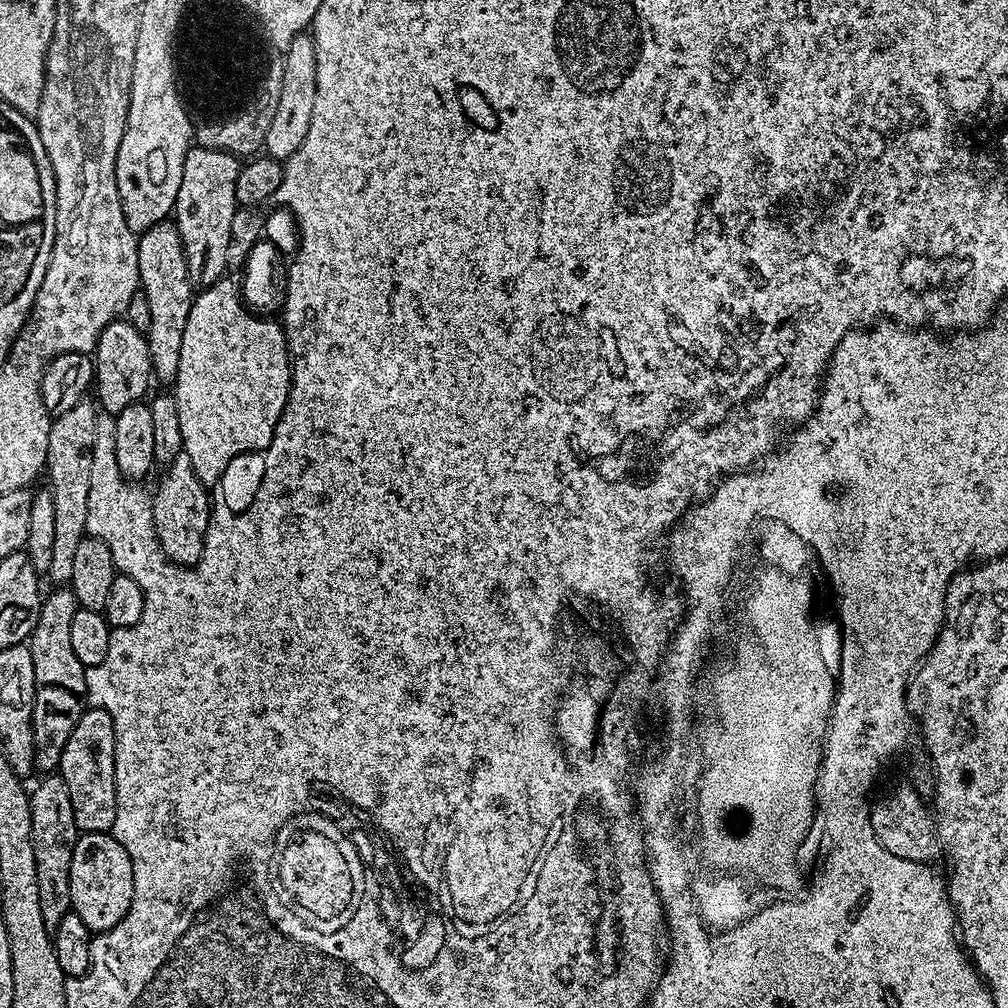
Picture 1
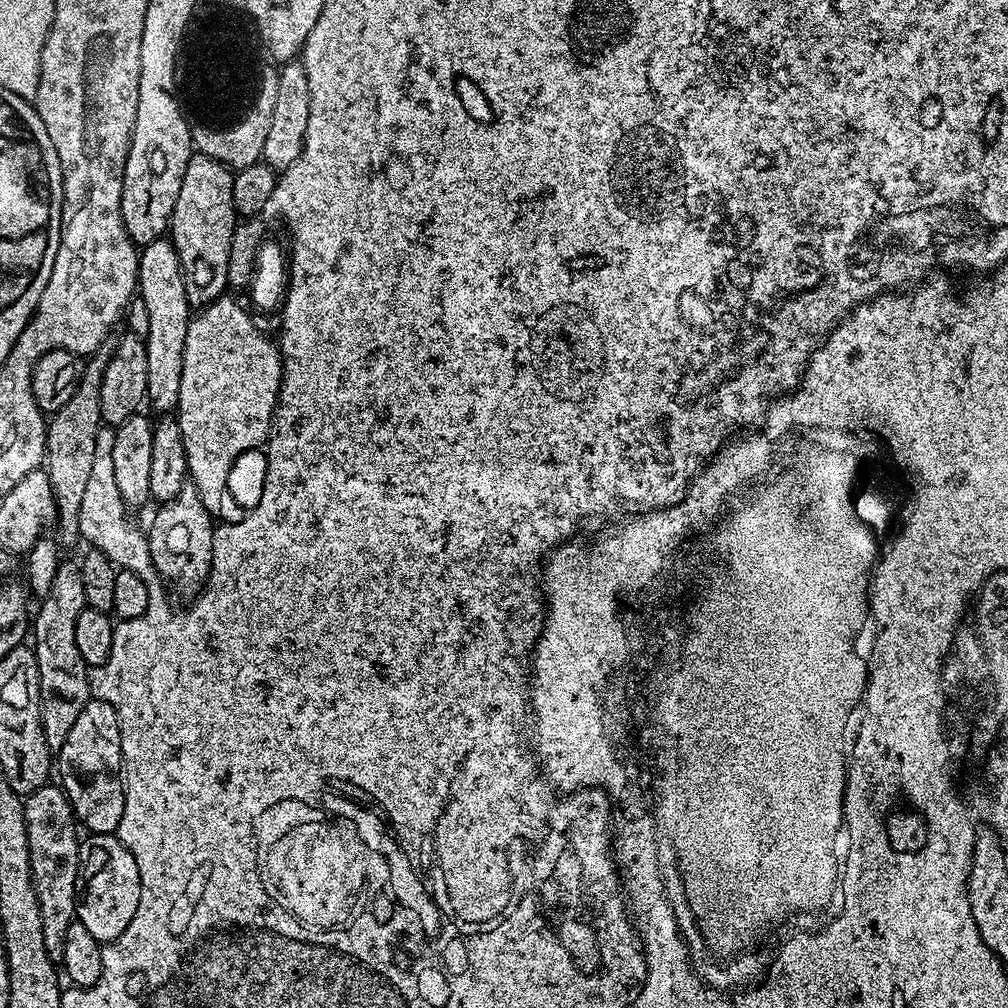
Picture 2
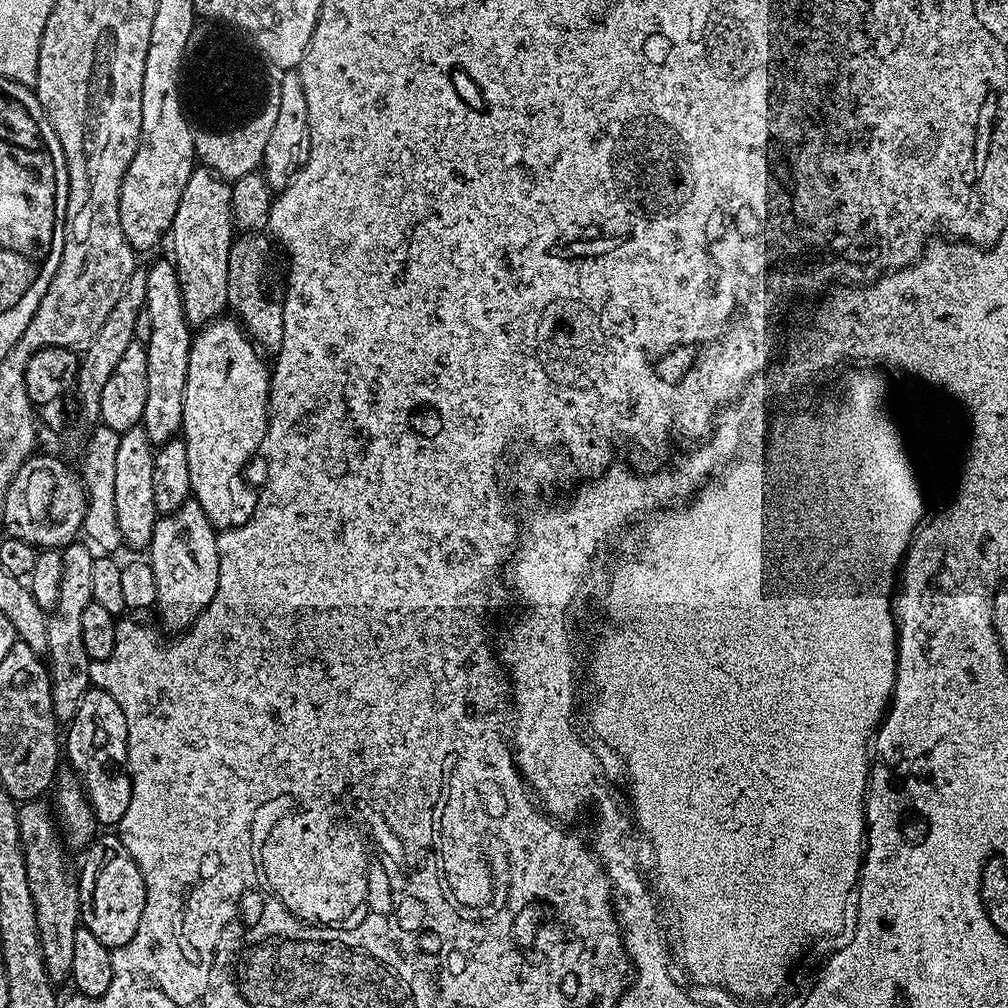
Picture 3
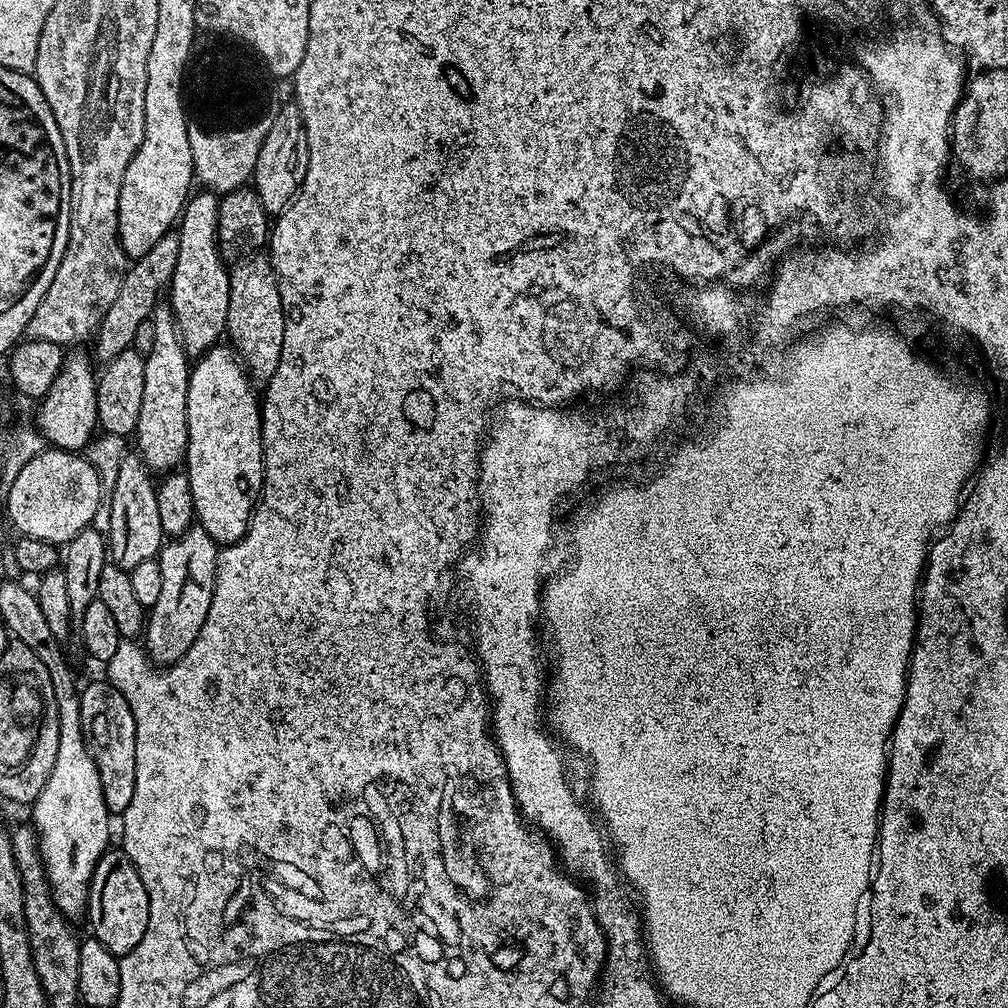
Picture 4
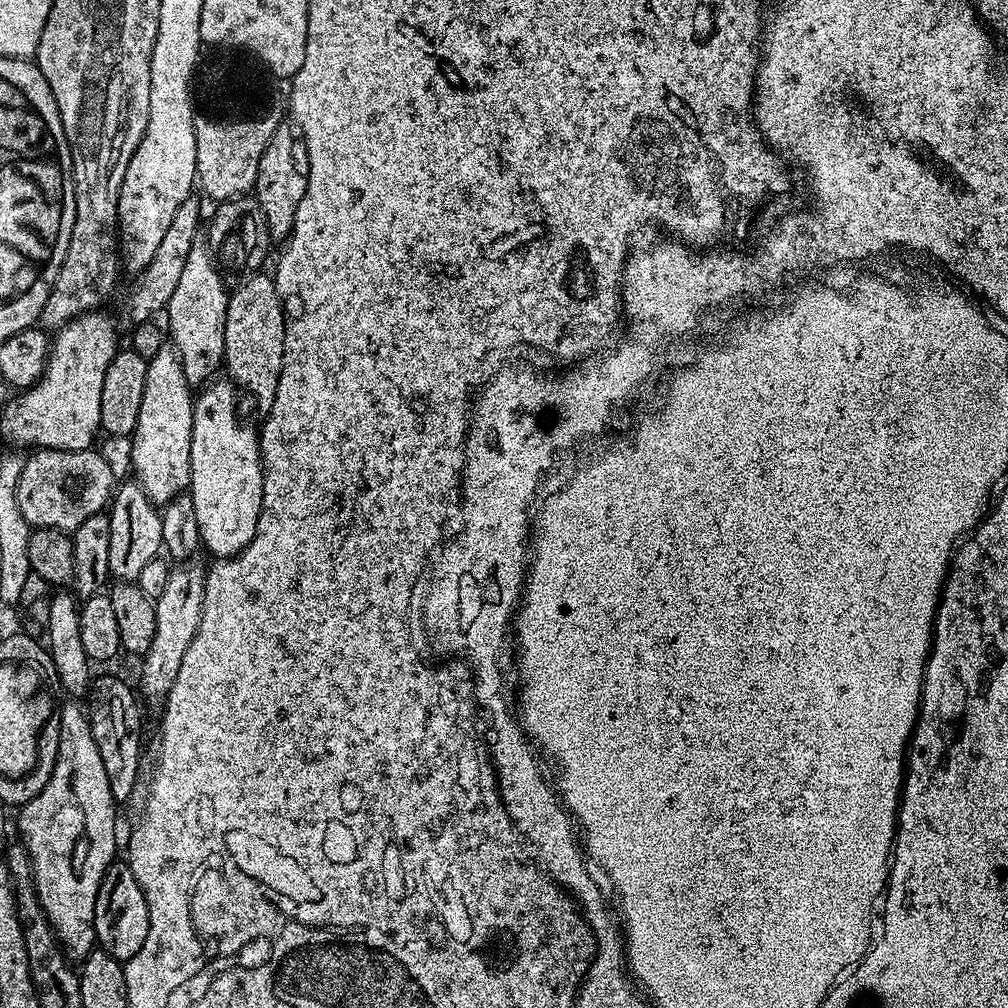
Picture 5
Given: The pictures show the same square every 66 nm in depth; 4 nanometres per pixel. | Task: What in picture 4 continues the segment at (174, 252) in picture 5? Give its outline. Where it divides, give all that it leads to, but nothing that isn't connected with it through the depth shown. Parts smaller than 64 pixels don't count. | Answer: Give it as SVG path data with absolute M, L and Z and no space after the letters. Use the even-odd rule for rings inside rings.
M175 231L168 232L146 254L135 257L129 263L124 277L122 278L122 290L118 290L118 298L110 310L102 318L99 328L94 333L96 340L96 356L94 360L97 365L103 366L110 363L122 350L132 347L134 333L138 331L141 322L146 322L151 317L156 305L161 303L160 291L167 289L172 282L174 266L178 266L178 235Z

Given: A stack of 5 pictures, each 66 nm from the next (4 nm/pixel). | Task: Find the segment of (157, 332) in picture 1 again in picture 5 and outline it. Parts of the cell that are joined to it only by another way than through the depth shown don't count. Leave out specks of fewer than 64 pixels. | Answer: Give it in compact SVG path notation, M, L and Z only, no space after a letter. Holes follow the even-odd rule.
M171 346L158 350L158 354L148 361L146 390L142 390L142 406L138 406L138 422L131 435L131 471L135 483L142 486L154 505L163 506L176 495L189 491L192 483L190 438L194 426L193 403L194 392L182 370L180 355Z

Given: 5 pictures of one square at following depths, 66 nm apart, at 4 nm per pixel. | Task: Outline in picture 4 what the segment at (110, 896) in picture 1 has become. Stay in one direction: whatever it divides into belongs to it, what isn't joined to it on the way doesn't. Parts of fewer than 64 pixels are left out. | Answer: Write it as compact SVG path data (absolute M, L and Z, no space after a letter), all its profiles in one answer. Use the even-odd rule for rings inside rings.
M109 850L100 855L94 866L92 881L88 887L88 911L86 921L92 927L91 935L106 950L113 952L117 958L125 956L146 934L150 922L150 898L146 886L130 858L122 850Z

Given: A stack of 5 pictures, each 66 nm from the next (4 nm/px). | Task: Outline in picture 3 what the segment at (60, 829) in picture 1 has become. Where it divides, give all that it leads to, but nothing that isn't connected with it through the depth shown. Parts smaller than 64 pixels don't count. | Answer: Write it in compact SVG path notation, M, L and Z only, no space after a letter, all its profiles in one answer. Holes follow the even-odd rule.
M47 799L25 800L16 809L18 838L22 838L22 854L26 858L26 878L30 882L30 898L34 900L34 918L38 920L38 942L43 965L54 984L71 977L74 964L74 934L81 928L80 889L74 868L68 865L69 849L54 819L54 808Z

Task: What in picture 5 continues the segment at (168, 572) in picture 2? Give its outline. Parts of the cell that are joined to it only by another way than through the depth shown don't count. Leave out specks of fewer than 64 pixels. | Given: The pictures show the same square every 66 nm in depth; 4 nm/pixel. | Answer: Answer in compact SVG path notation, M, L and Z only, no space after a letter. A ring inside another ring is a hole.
M184 562L173 567L168 573L166 590L162 590L155 601L154 642L143 649L145 652L144 661L140 664L140 688L138 684L139 695L147 707L149 704L150 707L159 709L171 697L172 684L178 678L182 658L186 658L186 650L190 650L190 642L194 642L194 634L198 634L198 626L202 622L206 572L203 567L199 568L194 563Z

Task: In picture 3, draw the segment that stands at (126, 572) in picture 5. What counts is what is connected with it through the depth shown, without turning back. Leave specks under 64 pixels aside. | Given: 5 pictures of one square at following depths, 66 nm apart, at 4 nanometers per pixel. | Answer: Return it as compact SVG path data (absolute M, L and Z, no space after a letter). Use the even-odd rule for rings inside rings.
M143 426L120 433L118 467L114 470L114 514L118 518L118 536L132 548L147 549L158 519L153 497L153 473L156 453Z

